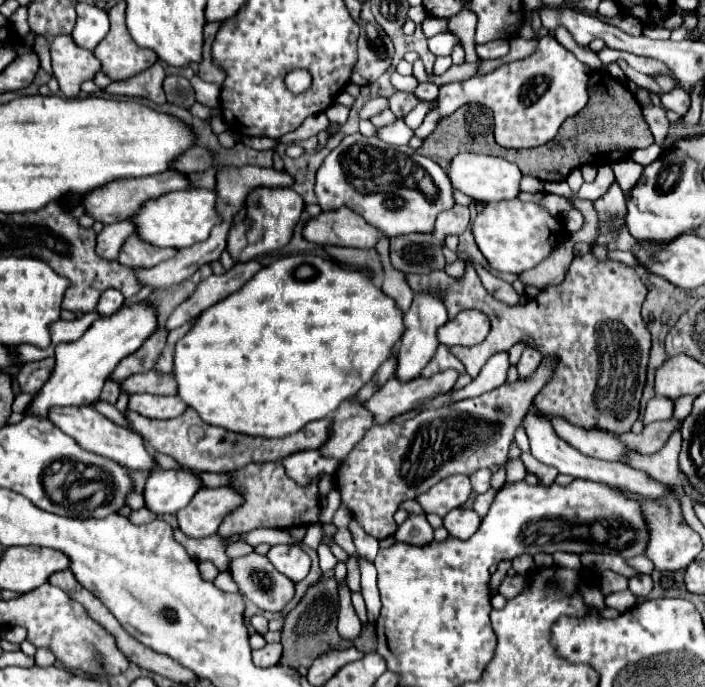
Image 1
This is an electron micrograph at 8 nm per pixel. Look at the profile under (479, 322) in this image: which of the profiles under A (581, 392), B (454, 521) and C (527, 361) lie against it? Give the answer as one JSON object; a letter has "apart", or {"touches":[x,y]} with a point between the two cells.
{"A":{"touches":[487,333]},"B":"apart","C":"apart"}

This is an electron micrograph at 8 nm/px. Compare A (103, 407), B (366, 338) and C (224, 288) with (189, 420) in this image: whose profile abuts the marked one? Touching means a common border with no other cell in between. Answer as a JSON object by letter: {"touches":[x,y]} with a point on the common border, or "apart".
{"A":{"touches":[126,419]},"B":{"touches":[249,433]},"C":"apart"}

